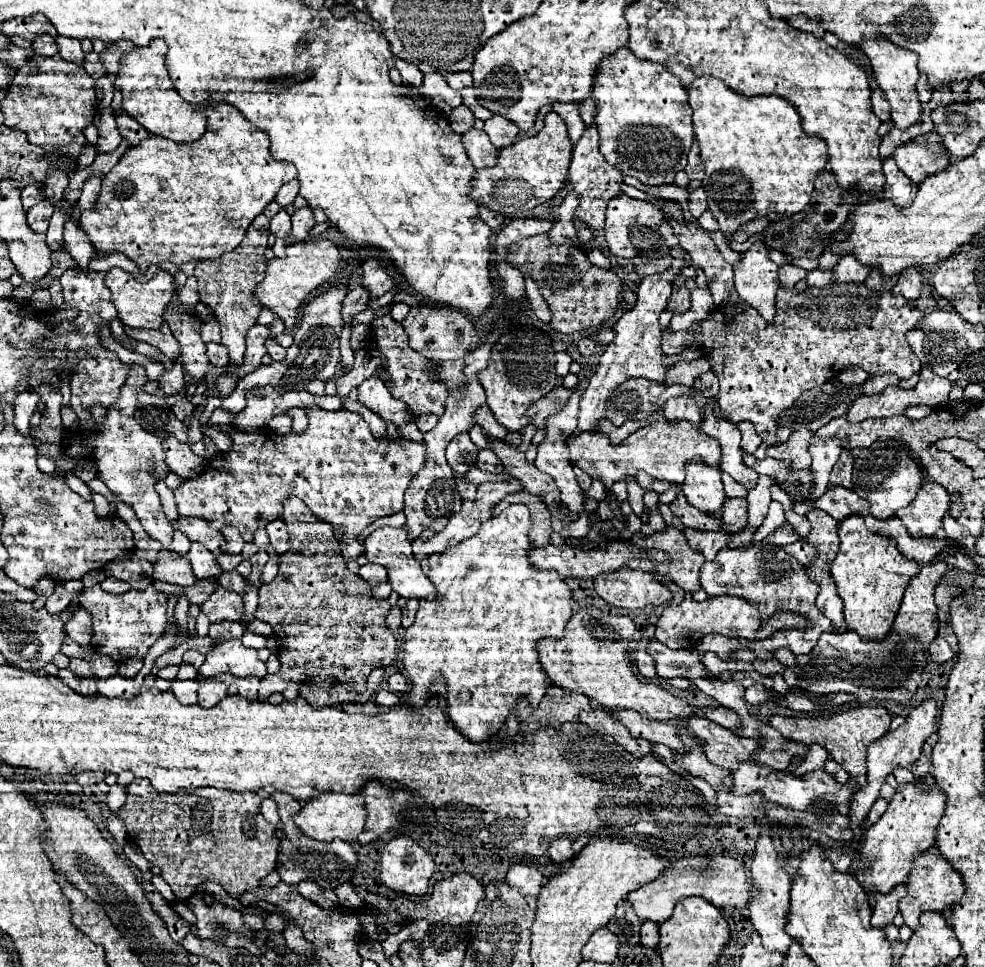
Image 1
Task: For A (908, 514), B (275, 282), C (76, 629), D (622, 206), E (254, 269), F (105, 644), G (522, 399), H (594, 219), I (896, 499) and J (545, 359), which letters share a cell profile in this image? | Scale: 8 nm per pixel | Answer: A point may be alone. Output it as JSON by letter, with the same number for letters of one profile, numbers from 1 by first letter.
{"A":1,"B":2,"C":3,"D":4,"E":5,"F":6,"G":7,"H":8,"I":9,"J":7}

